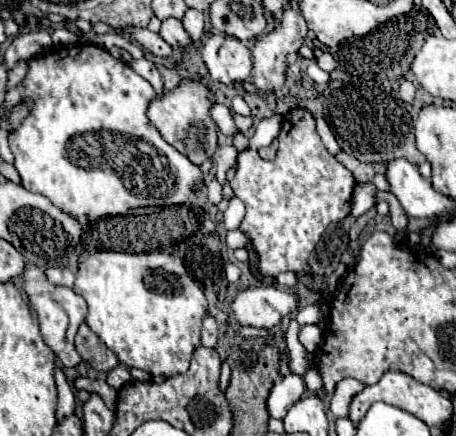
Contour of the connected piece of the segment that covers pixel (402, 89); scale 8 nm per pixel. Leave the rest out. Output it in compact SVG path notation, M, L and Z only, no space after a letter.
M402 79L400 81L398 95L403 101L407 101L407 103L413 103L413 99L415 99L416 88L413 87L413 83Z

